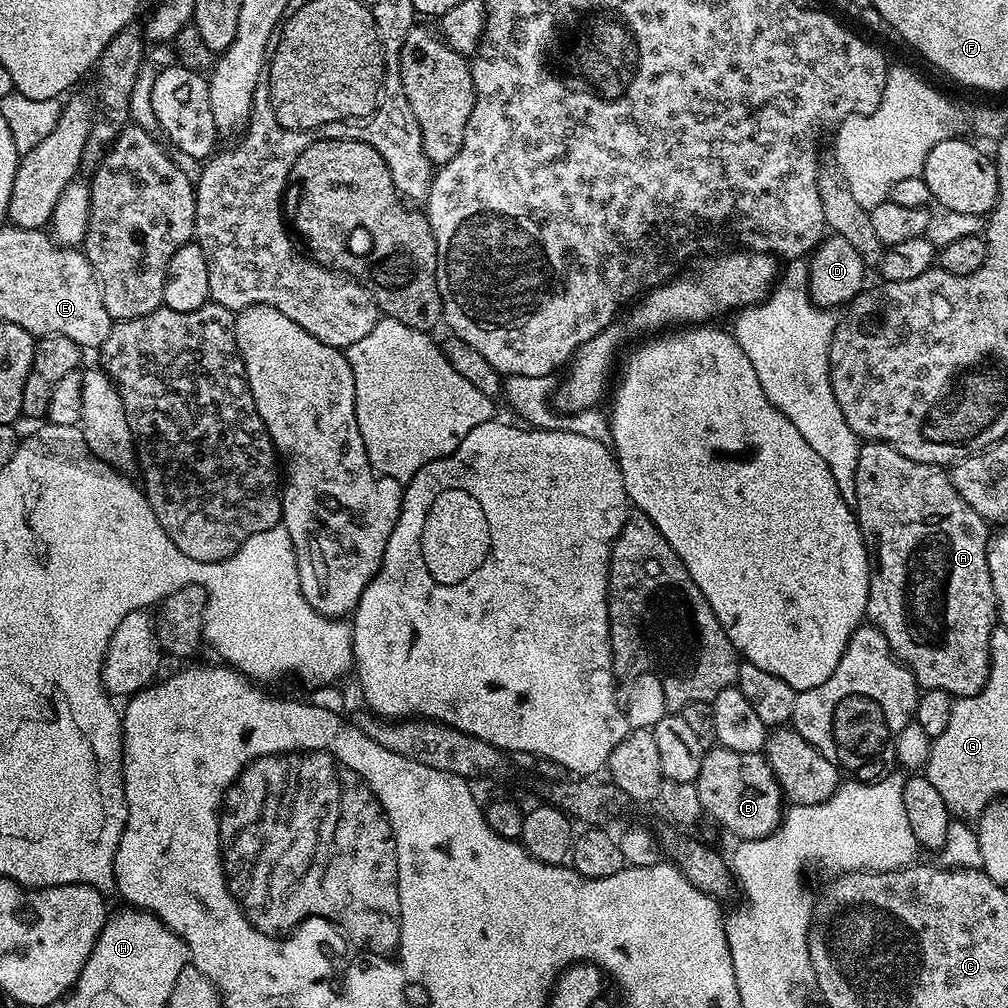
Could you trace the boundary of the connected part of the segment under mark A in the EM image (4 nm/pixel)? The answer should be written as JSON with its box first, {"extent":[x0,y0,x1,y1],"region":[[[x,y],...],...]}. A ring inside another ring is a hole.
{"extent":[854,442,998,698],"region":[[[864,442],[860,445],[858,466],[856,467],[854,511],[856,520],[860,523],[860,532],[864,536],[864,545],[868,547],[868,610],[866,616],[871,627],[877,628],[882,633],[892,653],[895,654],[897,660],[901,660],[910,669],[921,689],[946,690],[954,698],[977,696],[988,681],[992,665],[990,638],[993,630],[998,626],[994,582],[990,578],[990,566],[988,565],[989,521],[983,520],[964,501],[962,494],[958,494],[958,490],[954,490],[951,475],[941,465],[914,462],[910,458],[898,454],[898,450],[894,450],[888,444],[879,442]]]}

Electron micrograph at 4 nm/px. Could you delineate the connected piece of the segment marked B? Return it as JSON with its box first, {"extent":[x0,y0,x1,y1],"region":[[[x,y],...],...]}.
{"extent":[694,747,786,841],"region":[[[709,747],[694,783],[704,807],[704,816],[713,816],[726,831],[736,835],[737,841],[766,838],[780,827],[786,801],[778,786],[778,778],[774,778],[774,770],[770,770],[770,762],[763,752],[742,754],[738,750]]]}

